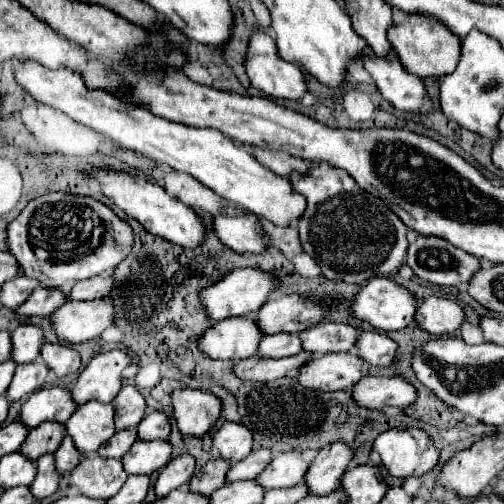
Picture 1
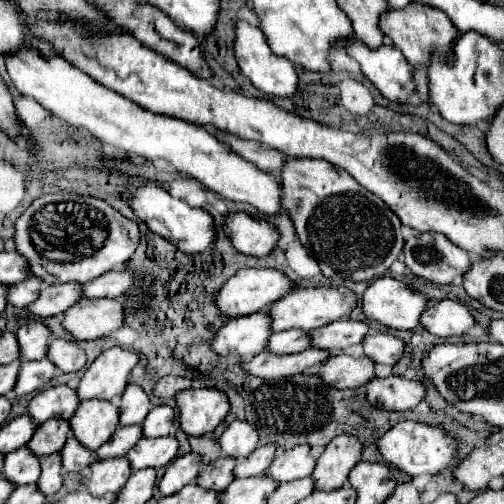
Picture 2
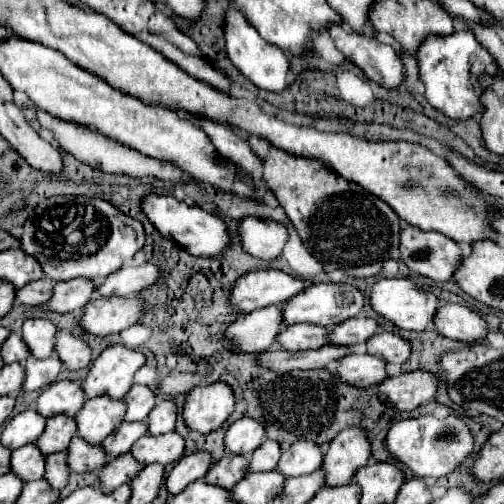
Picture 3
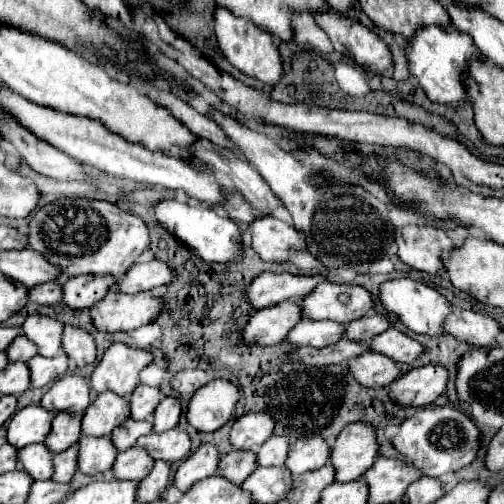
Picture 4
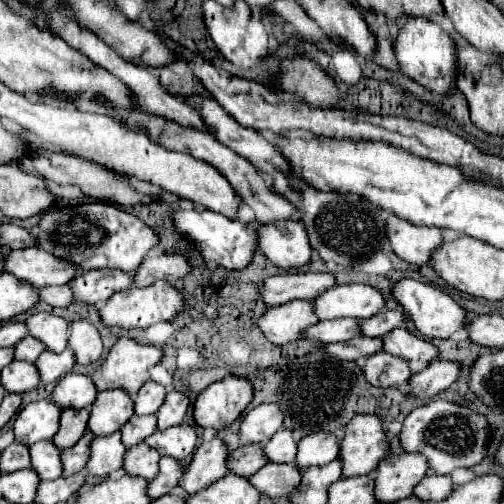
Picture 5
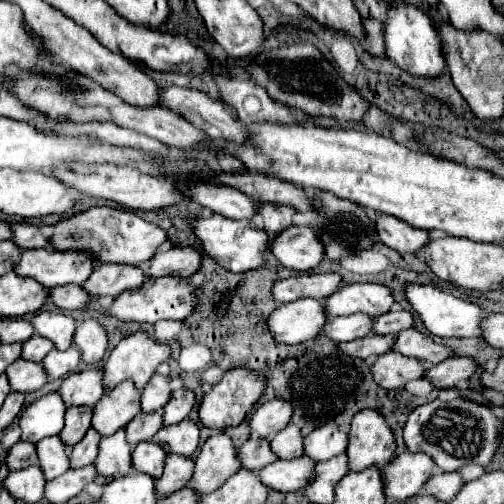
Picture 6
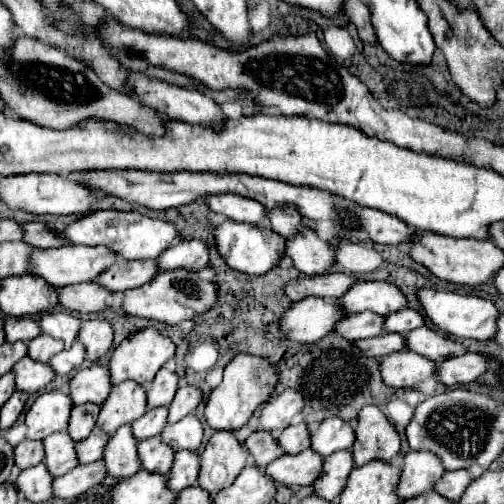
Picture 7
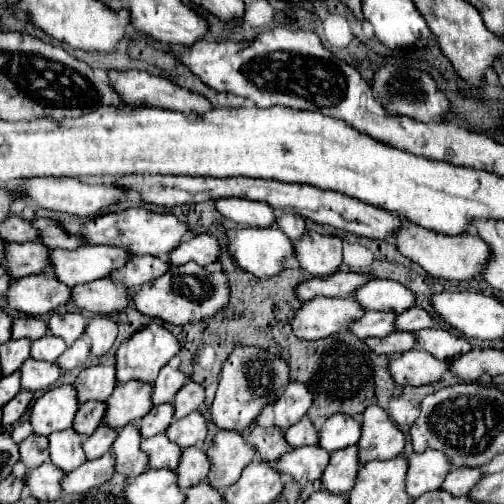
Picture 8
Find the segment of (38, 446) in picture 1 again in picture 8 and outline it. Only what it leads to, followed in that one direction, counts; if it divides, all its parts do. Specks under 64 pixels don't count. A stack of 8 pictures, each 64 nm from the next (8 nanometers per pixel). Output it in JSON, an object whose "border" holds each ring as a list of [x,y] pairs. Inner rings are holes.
{"border":[[[90,400],[90,402],[80,404],[80,412],[76,414],[76,420],[74,420],[76,432],[80,432],[84,436],[90,436],[98,428],[98,424],[102,422],[106,410],[108,410],[106,402]]]}

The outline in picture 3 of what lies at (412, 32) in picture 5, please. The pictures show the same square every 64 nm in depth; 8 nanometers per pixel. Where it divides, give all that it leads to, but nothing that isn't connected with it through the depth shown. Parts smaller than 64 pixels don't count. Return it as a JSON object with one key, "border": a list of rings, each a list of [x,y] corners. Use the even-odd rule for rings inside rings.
{"border":[[[456,30],[448,36],[430,34],[420,44],[416,52],[416,60],[418,60],[420,80],[426,86],[428,102],[436,110],[456,120],[464,120],[464,118],[470,118],[482,112],[482,104],[480,104],[482,88],[478,84],[478,76],[484,72],[500,74],[500,68],[496,68],[496,62],[492,60],[492,56],[486,52],[486,48],[482,48],[476,42],[470,30]]]}

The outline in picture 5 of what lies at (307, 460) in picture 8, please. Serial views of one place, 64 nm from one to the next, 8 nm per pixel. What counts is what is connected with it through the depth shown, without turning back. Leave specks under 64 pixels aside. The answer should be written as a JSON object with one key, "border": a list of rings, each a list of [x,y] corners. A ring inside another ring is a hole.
{"border":[[[268,462],[250,480],[264,496],[280,498],[280,496],[290,496],[292,492],[296,492],[302,480],[302,470],[296,468],[296,464]]]}

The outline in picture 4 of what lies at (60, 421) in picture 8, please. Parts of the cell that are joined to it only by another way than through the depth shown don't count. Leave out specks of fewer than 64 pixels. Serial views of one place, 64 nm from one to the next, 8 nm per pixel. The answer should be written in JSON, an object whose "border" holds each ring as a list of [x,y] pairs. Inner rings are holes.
{"border":[[[26,406],[14,414],[8,426],[8,442],[16,448],[24,448],[34,442],[44,442],[52,430],[54,414],[44,406]]]}

